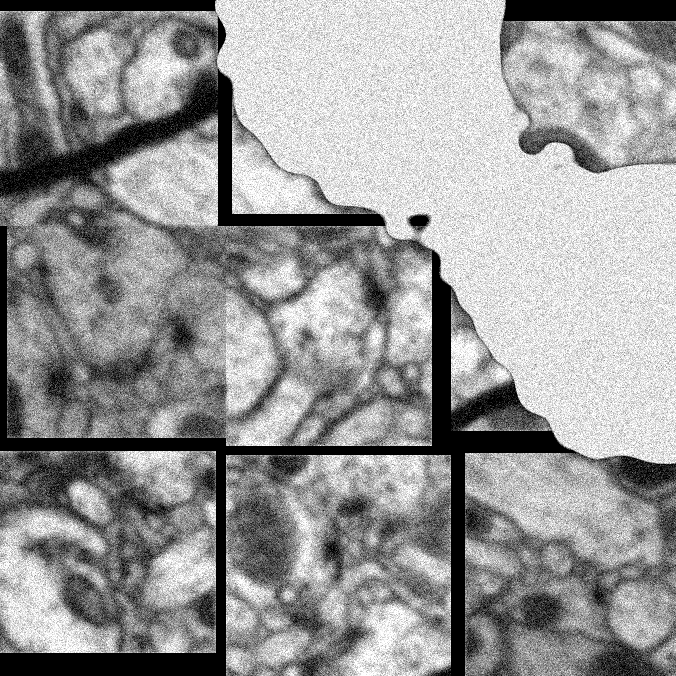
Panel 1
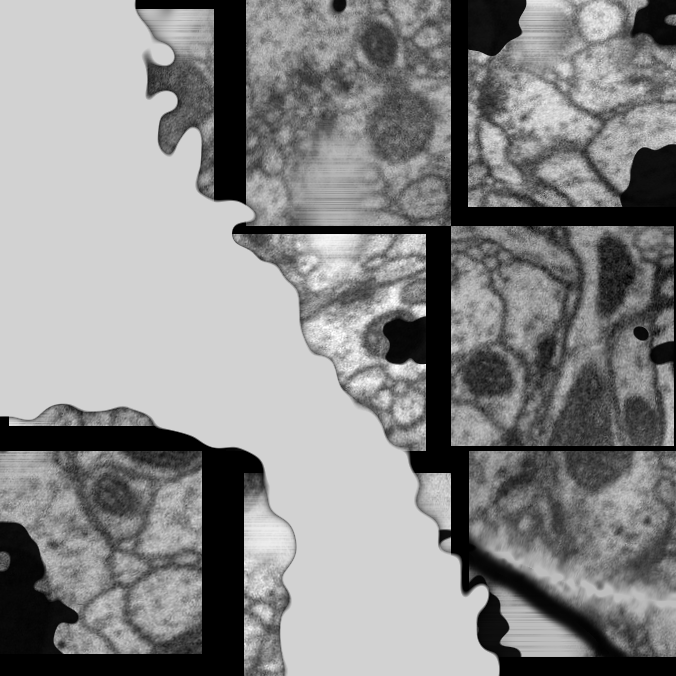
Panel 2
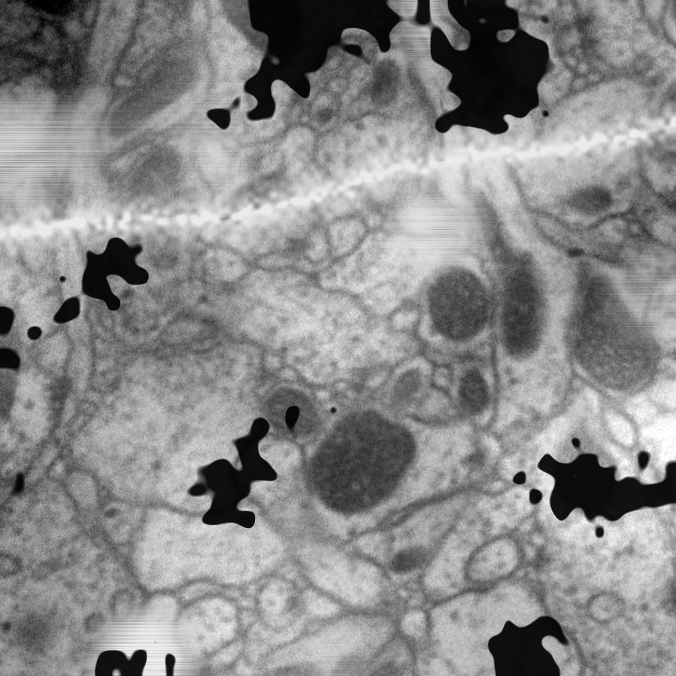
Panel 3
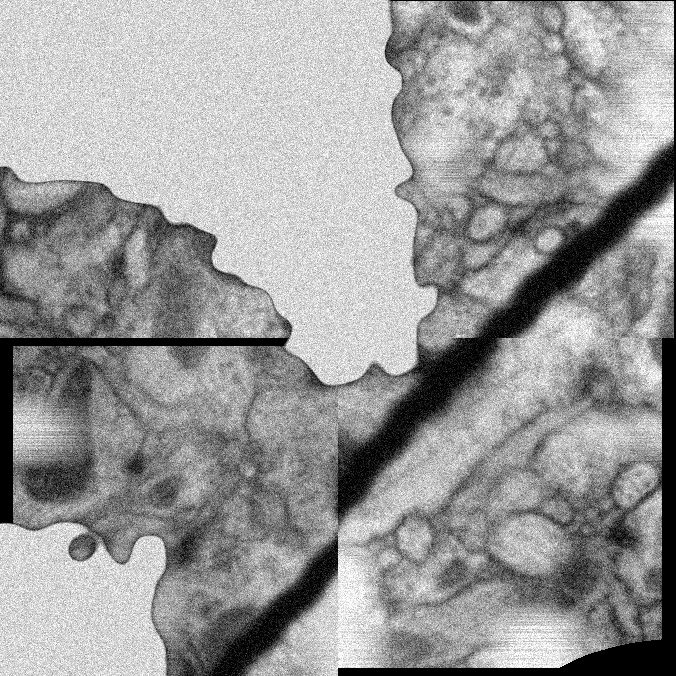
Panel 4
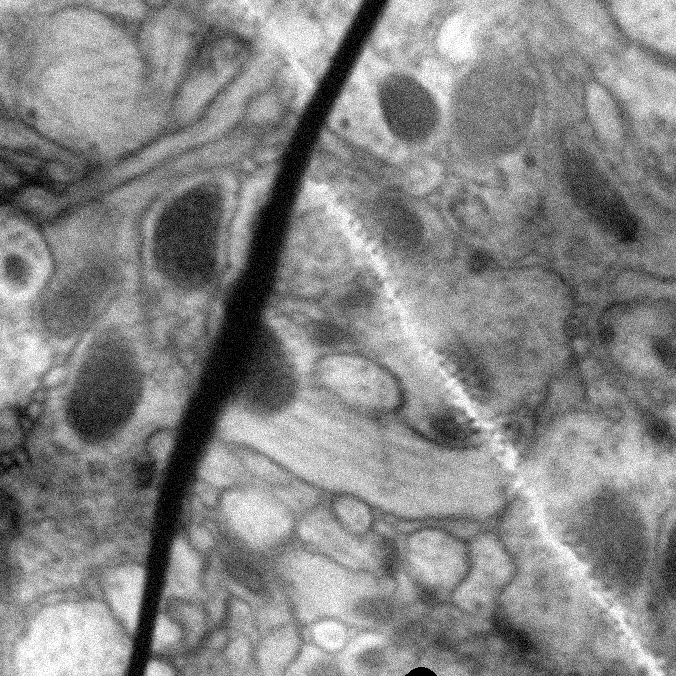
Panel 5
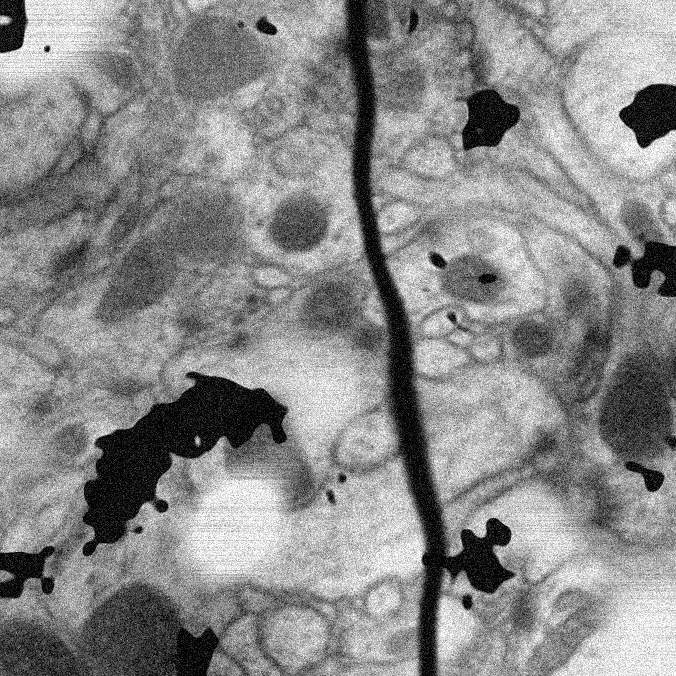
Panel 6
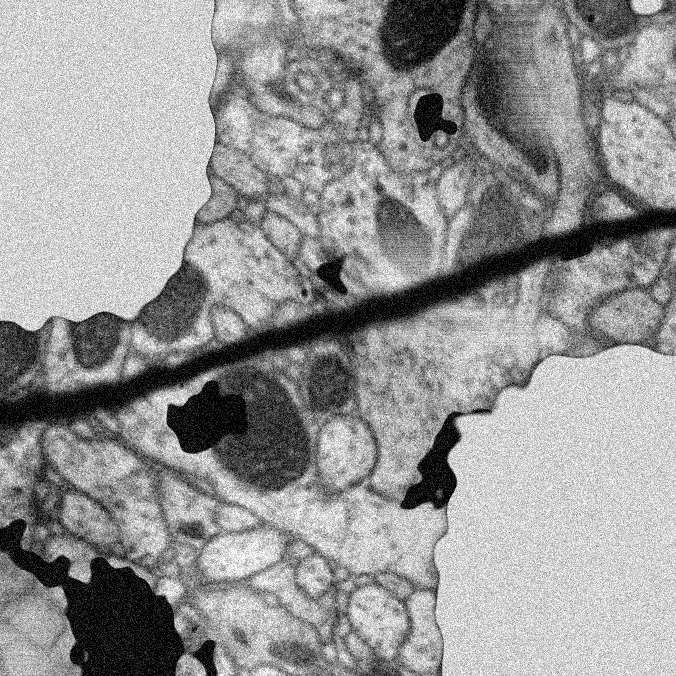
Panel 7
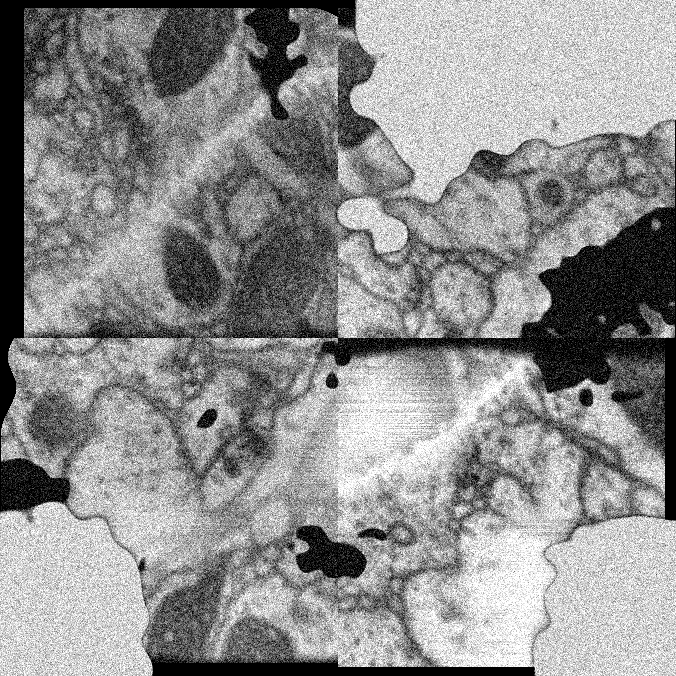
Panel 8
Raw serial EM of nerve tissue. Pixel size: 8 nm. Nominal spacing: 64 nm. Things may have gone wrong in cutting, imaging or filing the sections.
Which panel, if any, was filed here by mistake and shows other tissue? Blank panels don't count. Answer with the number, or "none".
none

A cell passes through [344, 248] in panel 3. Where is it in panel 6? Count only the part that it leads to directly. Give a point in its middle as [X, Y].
[397, 216]

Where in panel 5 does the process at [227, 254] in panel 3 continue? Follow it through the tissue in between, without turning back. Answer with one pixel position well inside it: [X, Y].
[421, 179]

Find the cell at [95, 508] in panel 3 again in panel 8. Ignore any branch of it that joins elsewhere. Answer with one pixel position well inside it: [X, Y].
[605, 167]

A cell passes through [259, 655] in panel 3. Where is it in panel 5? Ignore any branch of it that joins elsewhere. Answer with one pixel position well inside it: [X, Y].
[374, 554]

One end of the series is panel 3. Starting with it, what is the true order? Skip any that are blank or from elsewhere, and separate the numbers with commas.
3, 7, 8, 5, 4, 6, 2, 1

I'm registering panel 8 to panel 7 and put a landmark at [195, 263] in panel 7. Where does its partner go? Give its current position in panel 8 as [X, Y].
[274, 630]

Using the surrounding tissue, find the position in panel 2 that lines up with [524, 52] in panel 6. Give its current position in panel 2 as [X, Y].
[546, 102]

